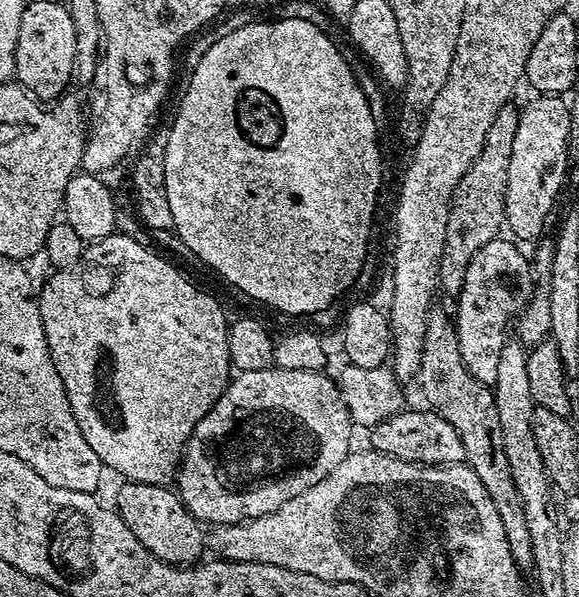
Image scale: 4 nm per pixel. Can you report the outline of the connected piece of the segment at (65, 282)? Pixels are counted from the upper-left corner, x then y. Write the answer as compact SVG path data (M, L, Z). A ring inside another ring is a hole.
M115 234L103 240L87 243L82 249L82 257L72 266L60 268L49 273L46 285L41 285L37 293L40 306L40 318L44 322L44 334L48 342L48 350L52 354L52 362L56 366L56 374L60 374L60 382L64 382L64 390L68 394L68 402L72 406L72 414L76 418L76 426L80 426L80 434L84 434L88 446L96 450L96 458L100 458L107 469L119 472L127 481L135 480L145 484L166 484L177 473L182 463L182 454L186 450L186 442L194 433L196 422L212 410L220 394L226 389L232 376L230 363L230 333L228 319L222 313L218 300L201 292L190 280L185 280L168 261L157 256L150 248L145 248L138 240L130 236Z

